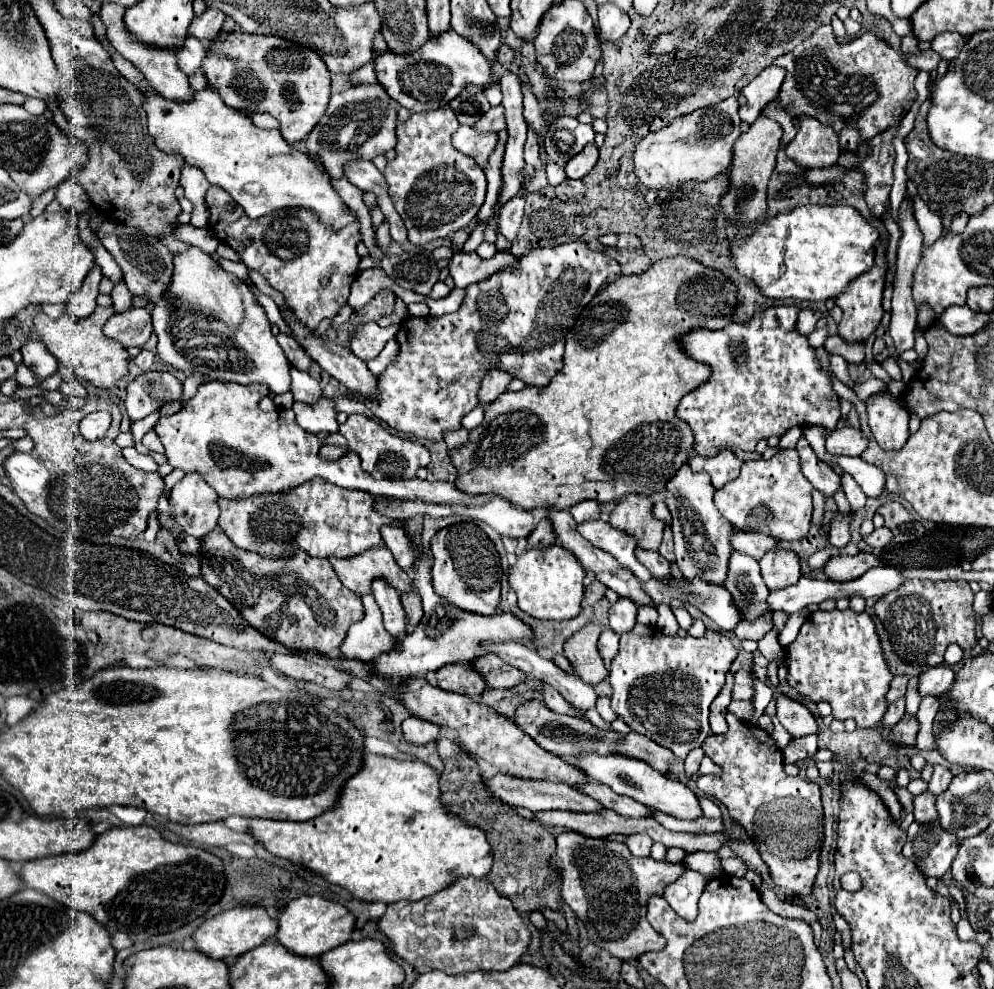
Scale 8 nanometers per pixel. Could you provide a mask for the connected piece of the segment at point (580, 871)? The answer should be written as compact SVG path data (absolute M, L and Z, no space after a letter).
M563 832L563 834L557 836L557 852L555 852L555 856L551 858L551 862L553 862L553 866L561 872L561 880L563 880L563 900L573 908L573 912L577 914L577 918L585 924L585 928L589 930L589 940L591 940L593 944L597 944L599 948L611 952L613 956L617 956L617 958L621 958L621 960L637 960L637 958L639 958L641 954L645 954L645 952L665 948L665 940L649 926L649 922L647 922L647 918L645 918L645 914L647 914L647 902L649 902L651 896L661 896L663 890L665 890L665 886L667 886L669 882L675 882L675 880L687 870L683 862L671 864L671 862L665 862L665 860L663 860L663 862L657 862L657 860L653 860L653 858L633 858L633 854L629 854L629 850L625 850L623 842L611 842L611 840L607 842L607 840L589 838L589 836L577 834L577 832Z

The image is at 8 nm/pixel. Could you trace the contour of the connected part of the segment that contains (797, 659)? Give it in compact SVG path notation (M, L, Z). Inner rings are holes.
M835 608L831 612L817 610L807 616L797 640L791 642L785 652L787 682L799 694L811 698L813 702L829 702L835 718L853 718L859 728L875 728L889 744L903 748L917 746L919 722L915 716L903 714L903 718L895 726L881 724L883 714L887 712L887 690L893 674L885 662L875 622L867 612L857 614L851 608ZM841 636L845 636L845 640Z

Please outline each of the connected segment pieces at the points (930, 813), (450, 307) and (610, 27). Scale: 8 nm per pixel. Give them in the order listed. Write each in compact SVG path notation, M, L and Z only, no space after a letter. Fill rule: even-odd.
M923 792L923 794L915 796L915 820L921 824L937 820L935 796L931 792Z
M453 290L447 298L441 298L441 300L433 300L427 296L425 298L425 304L429 306L431 310L431 316L439 316L439 314L447 314L447 312L453 312L459 308L461 300L463 300L463 290Z
M615 4L599 6L599 36L605 40L619 40L629 28L627 12L619 10Z

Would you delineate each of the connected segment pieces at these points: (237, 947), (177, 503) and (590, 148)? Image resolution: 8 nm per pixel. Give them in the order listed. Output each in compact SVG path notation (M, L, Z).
M239 906L227 912L221 912L209 920L205 920L197 932L193 934L195 948L209 958L225 960L225 962L235 962L241 954L261 946L269 938L275 938L277 934L277 918L271 918L263 906Z
M199 472L185 474L169 494L169 512L181 530L193 538L203 538L217 526L219 506L217 492Z
M593 142L587 144L577 156L573 156L567 162L567 166L565 166L567 178L583 178L585 174L589 174L593 170L593 166L597 164L597 158L599 158L599 148Z

